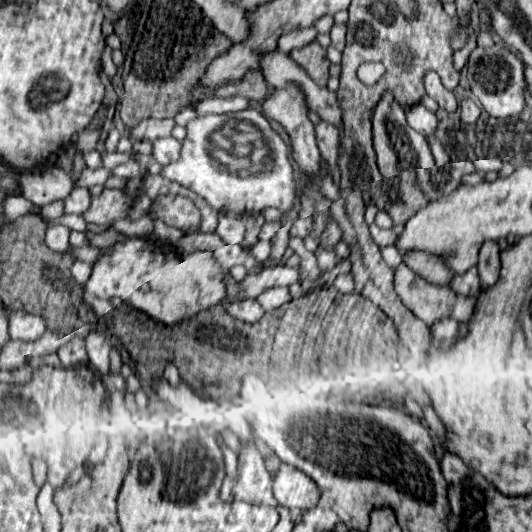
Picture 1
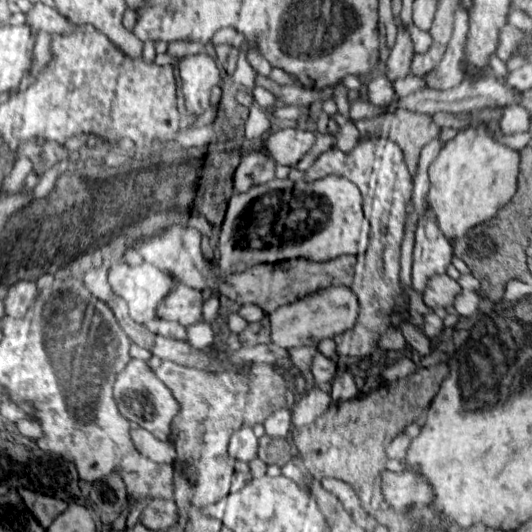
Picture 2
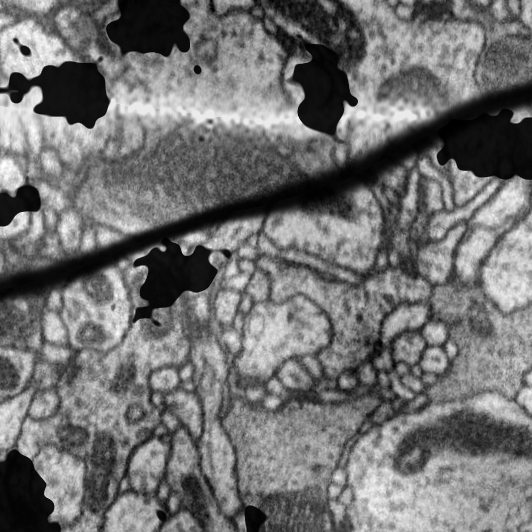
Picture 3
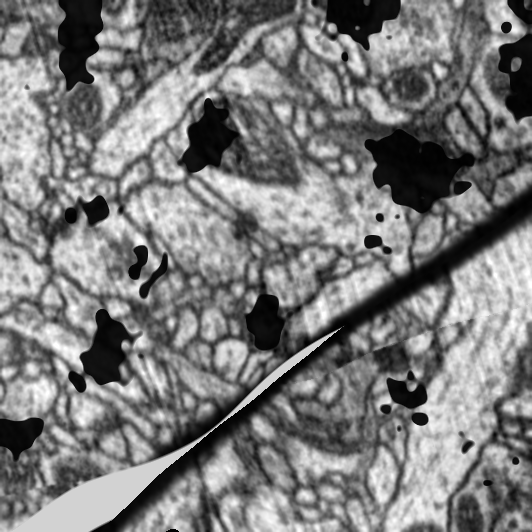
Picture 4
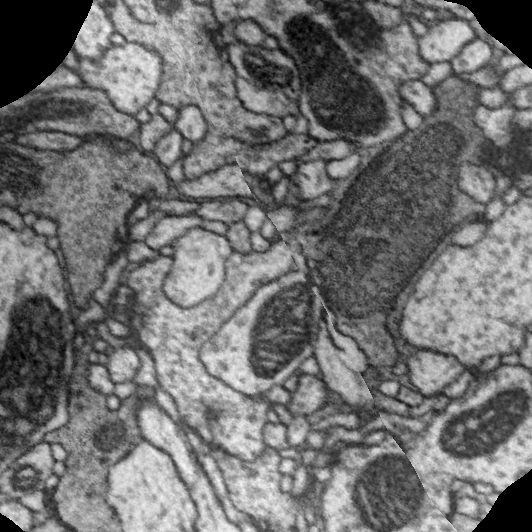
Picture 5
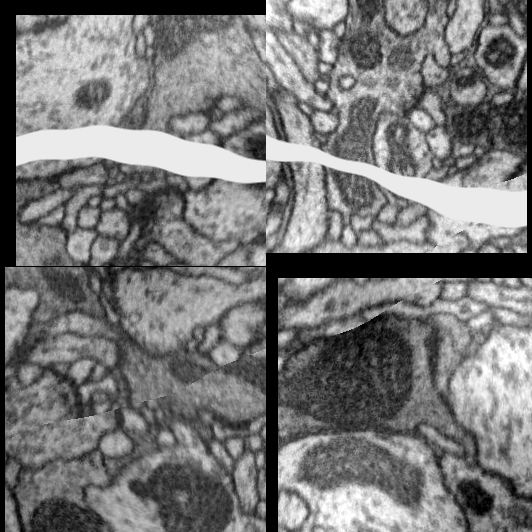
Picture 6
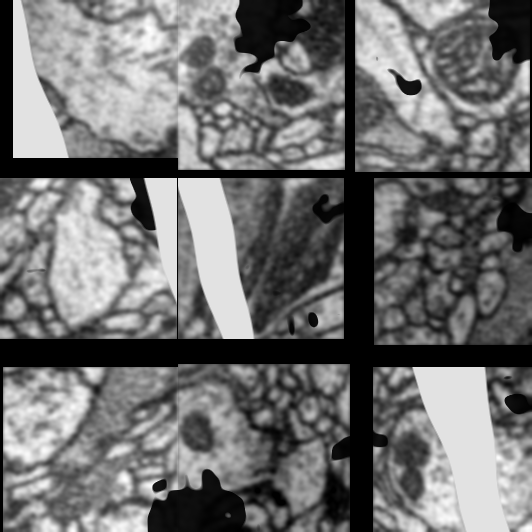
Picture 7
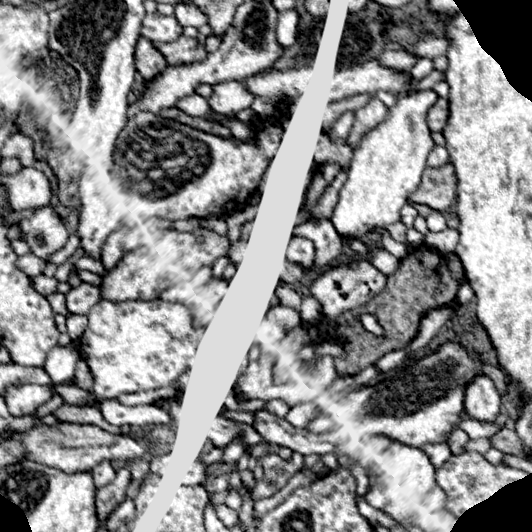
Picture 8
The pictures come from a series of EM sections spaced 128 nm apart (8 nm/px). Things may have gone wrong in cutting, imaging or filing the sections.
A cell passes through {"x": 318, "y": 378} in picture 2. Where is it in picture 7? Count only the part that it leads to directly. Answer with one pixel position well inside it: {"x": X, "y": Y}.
{"x": 483, "y": 142}

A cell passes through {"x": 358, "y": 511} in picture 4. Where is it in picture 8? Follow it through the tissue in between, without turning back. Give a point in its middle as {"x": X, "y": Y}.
{"x": 507, "y": 440}

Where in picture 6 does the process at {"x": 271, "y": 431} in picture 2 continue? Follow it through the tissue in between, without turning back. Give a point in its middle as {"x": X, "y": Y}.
{"x": 283, "y": 66}

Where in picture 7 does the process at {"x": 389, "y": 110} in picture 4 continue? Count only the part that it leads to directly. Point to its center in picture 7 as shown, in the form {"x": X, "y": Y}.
{"x": 296, "y": 58}

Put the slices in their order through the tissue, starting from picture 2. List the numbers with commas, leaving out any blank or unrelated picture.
2, 5, 3, 6, 1, 7, 8, 4

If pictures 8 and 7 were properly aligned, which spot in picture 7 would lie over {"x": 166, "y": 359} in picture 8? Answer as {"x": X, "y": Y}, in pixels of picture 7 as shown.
{"x": 46, "y": 419}

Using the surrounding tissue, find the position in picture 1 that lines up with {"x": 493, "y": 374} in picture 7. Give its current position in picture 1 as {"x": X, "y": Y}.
{"x": 244, "y": 456}

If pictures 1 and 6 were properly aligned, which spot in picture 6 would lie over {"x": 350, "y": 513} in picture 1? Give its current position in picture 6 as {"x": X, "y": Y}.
{"x": 328, "y": 526}

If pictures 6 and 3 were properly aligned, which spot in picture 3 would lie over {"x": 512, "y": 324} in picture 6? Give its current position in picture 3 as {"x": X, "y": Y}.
{"x": 69, "y": 190}

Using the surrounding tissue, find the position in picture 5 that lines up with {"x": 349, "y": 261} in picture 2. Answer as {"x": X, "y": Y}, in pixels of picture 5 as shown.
{"x": 210, "y": 329}

